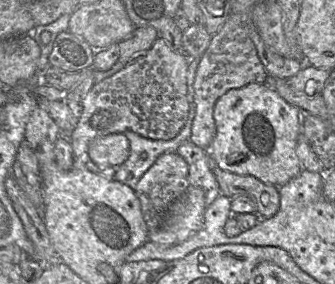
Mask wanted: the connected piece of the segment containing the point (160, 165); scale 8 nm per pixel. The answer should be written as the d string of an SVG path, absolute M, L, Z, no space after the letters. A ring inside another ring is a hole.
M176 152L160 155L141 177L134 192L140 202L148 237L150 231L157 230L163 224L170 207L185 193L188 186L188 165Z

